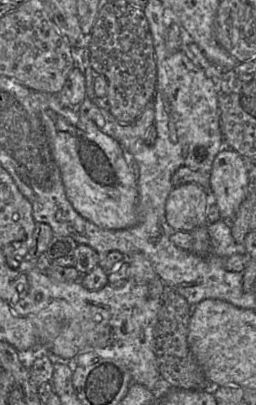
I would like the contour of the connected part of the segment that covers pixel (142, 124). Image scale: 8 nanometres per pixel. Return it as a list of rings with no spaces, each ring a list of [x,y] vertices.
[[[153,101],[149,103],[142,115],[133,123],[106,122],[102,130],[113,137],[123,150],[129,151],[136,143],[145,141],[148,129],[154,124],[155,109]]]

